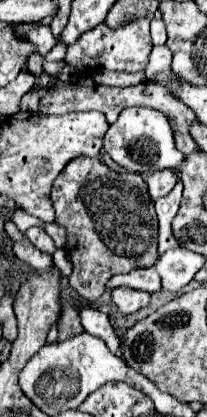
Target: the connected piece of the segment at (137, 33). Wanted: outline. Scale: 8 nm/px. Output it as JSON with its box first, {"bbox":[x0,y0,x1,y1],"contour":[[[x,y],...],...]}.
{"bbox":[65,18,153,72],"contour":[[[149,18],[133,20],[123,24],[123,28],[107,28],[99,24],[91,32],[85,32],[73,46],[67,48],[65,62],[77,70],[125,70],[125,72],[143,72],[149,62],[153,42],[149,36]]]}

